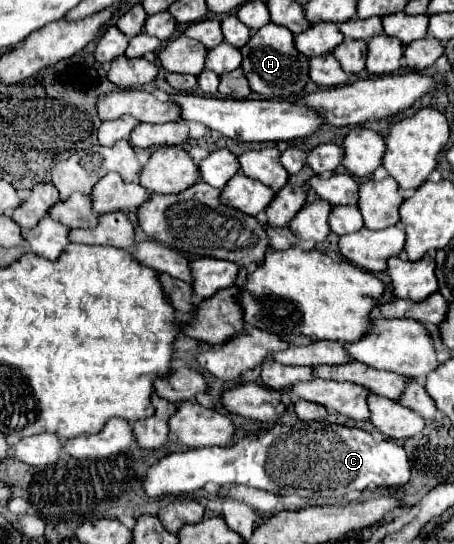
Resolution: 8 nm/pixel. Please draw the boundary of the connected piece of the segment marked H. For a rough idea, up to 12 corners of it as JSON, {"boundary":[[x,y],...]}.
{"boundary":[[268,23],[240,49],[262,97],[298,95],[308,57],[294,35]]}

